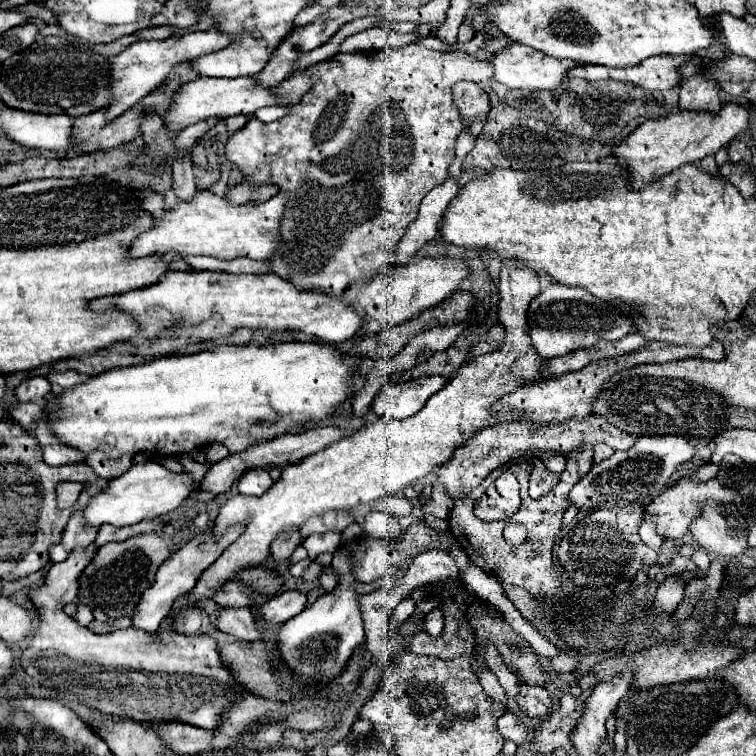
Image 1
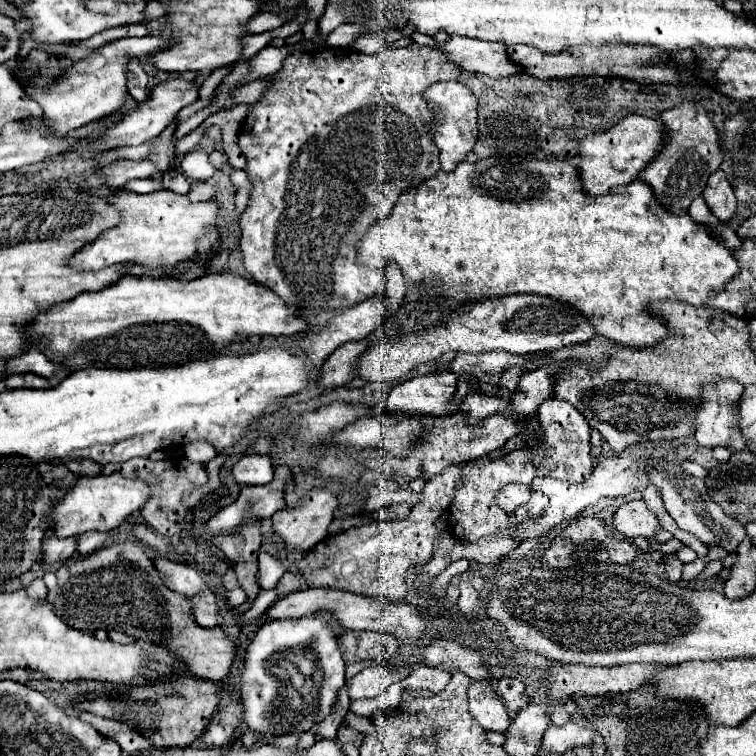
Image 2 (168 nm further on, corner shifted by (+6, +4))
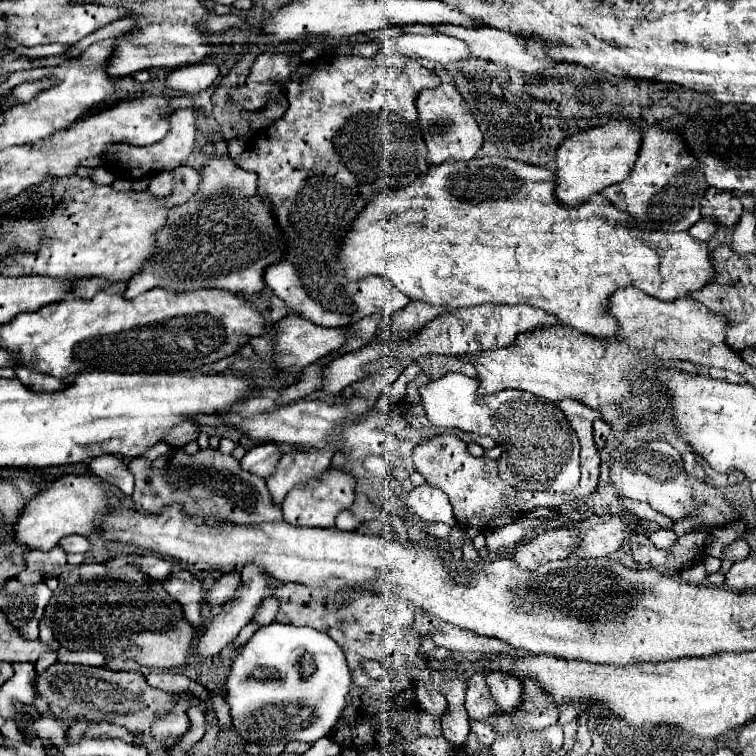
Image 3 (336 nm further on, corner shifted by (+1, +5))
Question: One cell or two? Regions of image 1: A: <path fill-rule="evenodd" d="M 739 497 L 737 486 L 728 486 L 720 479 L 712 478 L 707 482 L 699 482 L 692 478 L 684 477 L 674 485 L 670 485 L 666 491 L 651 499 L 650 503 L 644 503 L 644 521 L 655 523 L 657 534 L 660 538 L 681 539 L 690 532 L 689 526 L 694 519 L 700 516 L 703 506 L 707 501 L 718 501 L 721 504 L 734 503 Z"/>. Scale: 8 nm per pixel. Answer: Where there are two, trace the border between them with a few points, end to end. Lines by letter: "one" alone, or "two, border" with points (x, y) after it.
A: one

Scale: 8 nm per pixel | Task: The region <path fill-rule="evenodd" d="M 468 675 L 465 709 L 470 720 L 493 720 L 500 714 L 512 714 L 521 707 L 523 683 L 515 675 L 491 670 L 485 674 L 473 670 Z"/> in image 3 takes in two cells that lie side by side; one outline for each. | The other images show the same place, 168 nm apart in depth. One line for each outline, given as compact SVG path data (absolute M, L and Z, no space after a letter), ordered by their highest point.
M491 670L487 673L487 685L491 696L502 714L512 714L521 707L524 693L523 683L515 675Z
M473 670L473 675L468 675L466 686L465 709L470 720L493 720L502 712L499 710L494 697L491 696L485 674Z

